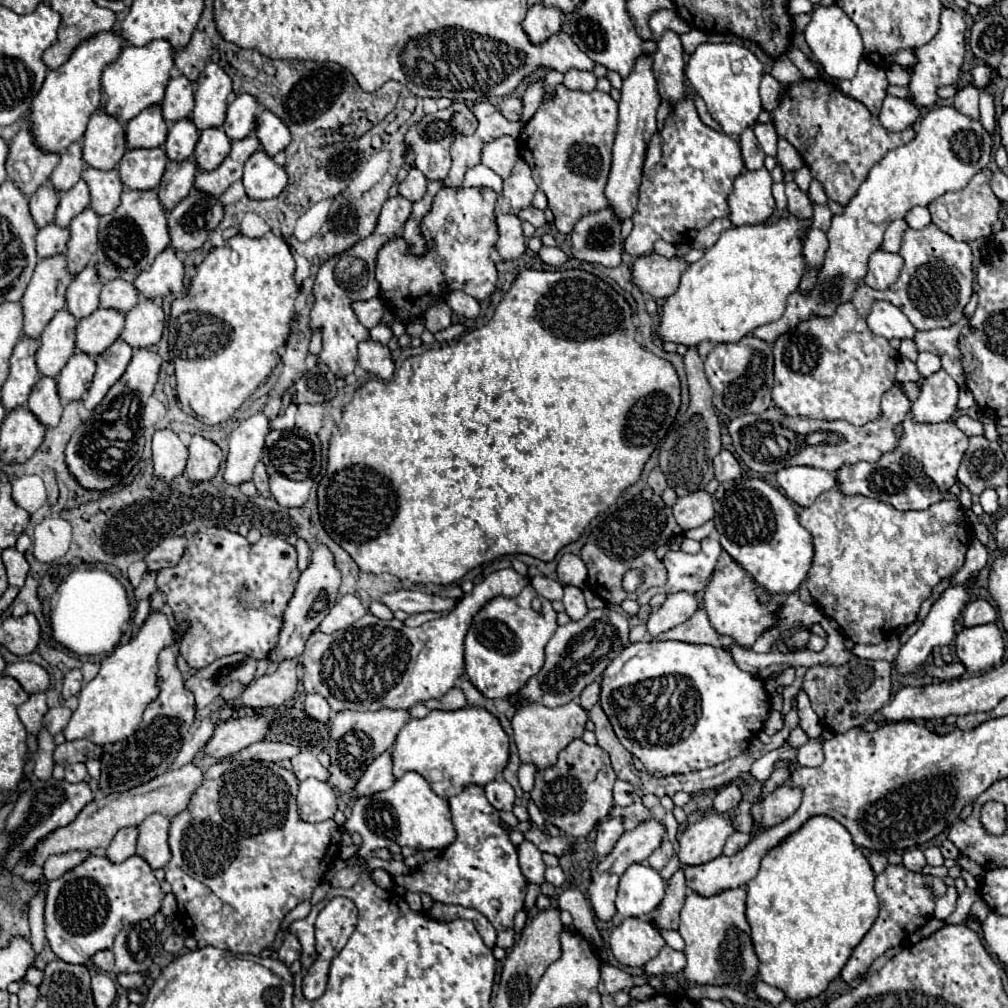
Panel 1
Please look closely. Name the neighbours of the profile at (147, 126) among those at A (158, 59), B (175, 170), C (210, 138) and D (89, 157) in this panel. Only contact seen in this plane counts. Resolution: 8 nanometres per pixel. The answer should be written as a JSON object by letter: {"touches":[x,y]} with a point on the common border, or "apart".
{"A":{"touches":[140,112]},"B":"apart","C":"apart","D":{"touches":[124,137]}}

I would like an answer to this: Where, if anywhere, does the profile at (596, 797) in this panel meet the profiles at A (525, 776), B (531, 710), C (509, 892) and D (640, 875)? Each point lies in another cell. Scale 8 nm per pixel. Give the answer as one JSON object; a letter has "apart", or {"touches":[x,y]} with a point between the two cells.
{"A":{"touches":[533,780]},"B":{"touches":[558,754]},"C":"apart","D":"apart"}

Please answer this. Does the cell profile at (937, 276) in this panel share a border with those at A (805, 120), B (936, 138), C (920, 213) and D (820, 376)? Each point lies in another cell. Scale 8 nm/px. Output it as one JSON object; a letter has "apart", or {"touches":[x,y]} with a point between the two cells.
{"A":"apart","B":{"touches":[854,291]},"C":{"touches":[921,228]},"D":{"touches":[857,310]}}

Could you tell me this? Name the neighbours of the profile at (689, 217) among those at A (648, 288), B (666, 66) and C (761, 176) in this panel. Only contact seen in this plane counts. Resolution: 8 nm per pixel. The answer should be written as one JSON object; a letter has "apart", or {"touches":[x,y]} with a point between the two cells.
{"A":{"touches":[642,254]},"B":{"touches":[679,100]},"C":{"touches":[731,192]}}

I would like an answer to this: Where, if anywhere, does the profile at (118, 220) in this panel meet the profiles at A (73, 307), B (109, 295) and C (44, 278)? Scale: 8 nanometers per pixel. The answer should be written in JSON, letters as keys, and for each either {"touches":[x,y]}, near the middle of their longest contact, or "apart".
{"A":{"touches":[97,273]},"B":{"touches":[119,278]},"C":"apart"}

